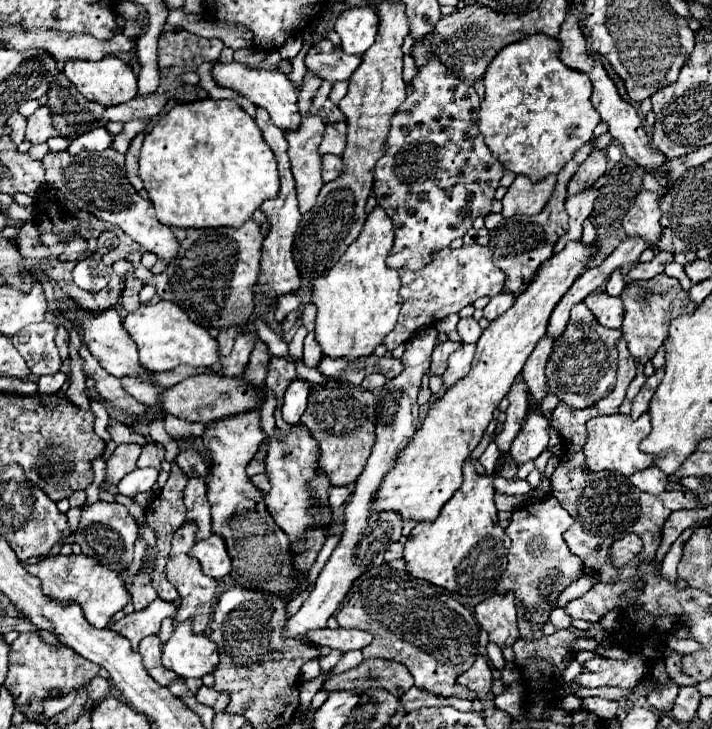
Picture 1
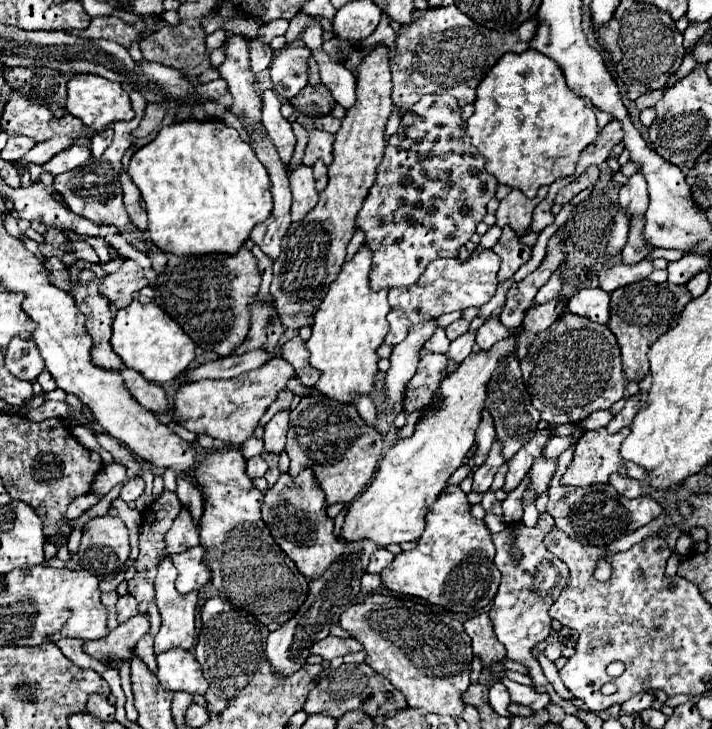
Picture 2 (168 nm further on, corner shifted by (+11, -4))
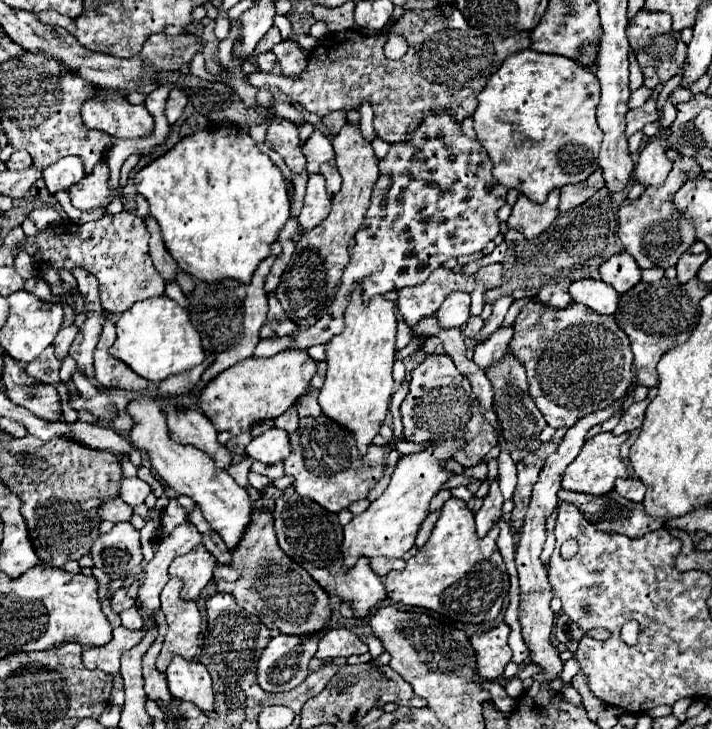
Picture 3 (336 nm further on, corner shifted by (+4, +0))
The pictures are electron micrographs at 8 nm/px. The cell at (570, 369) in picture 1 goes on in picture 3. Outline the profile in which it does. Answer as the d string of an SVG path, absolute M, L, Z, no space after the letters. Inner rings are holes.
M530 300L514 322L510 350L526 366L530 396L546 422L570 428L580 418L622 400L632 384L632 350L614 316L600 316L582 304L554 310Z

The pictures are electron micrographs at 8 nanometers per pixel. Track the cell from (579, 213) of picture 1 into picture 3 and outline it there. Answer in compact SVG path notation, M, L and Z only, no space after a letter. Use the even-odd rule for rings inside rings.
M512 324L500 326L482 344L476 344L474 346L474 362L480 368L486 368L488 364L492 364L494 360L498 360L506 352L506 348L510 344L510 338L512 338Z

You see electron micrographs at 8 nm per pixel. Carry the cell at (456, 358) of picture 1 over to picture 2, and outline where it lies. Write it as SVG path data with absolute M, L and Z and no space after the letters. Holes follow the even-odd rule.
M469 330L463 336L459 336L457 340L453 340L451 346L449 346L449 358L455 360L455 362L463 362L471 354L475 338L477 338L477 332Z

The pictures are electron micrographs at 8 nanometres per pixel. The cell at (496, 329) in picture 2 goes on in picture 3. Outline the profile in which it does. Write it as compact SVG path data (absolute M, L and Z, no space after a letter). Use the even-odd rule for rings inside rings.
M508 350L496 364L488 366L484 372L486 372L486 376L488 376L488 380L492 382L492 388L494 388L494 412L498 414L498 420L502 424L502 436L508 444L512 460L518 464L528 454L532 454L540 448L540 444L542 444L540 442L540 432L544 430L546 420L544 420L544 416L540 414L540 410L536 408L536 404L530 398L526 368L512 354L512 350Z

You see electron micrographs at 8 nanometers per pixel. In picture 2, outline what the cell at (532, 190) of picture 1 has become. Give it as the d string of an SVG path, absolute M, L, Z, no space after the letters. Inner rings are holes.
M549 186L541 188L537 192L537 196L533 200L529 200L525 194L521 194L517 190L511 190L511 194L505 200L501 200L499 210L495 214L497 216L497 226L499 228L511 226L519 236L527 234L533 210L535 210L537 204L541 204L541 198L545 198L547 192L549 192Z

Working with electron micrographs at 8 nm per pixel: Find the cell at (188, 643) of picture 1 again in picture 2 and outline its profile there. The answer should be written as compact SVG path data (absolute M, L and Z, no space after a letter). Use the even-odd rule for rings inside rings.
M167 650L157 656L157 678L165 690L203 694L207 690L207 680L195 660L187 650Z

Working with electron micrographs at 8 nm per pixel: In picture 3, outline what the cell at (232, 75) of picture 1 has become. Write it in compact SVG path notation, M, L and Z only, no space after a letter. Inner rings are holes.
M272 120L268 126L266 144L284 158L286 166L292 172L300 174L306 170L306 160L298 138L298 126L290 120Z

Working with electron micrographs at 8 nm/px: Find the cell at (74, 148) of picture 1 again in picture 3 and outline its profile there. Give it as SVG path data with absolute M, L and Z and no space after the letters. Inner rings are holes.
M64 156L56 164L46 168L42 178L50 194L56 194L58 190L68 190L72 184L84 178L84 162L80 160L80 156Z

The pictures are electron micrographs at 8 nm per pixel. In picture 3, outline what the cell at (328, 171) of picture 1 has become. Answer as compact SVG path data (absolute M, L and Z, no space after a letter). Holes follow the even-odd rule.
M322 164L320 174L324 174L324 178L326 178L326 192L330 196L334 196L340 190L340 184L342 184L342 178L340 178L338 170L334 166L330 166L330 164Z

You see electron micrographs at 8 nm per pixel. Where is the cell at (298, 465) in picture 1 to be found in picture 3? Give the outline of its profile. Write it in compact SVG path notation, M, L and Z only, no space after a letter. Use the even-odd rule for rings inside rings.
M294 486L286 488L282 496L276 500L274 508L274 530L280 548L296 560L302 568L312 574L314 580L328 592L338 594L340 598L352 602L354 616L364 618L370 614L370 610L386 598L384 584L380 578L372 572L368 558L360 558L354 568L344 568L342 564L342 526L338 522L338 516L320 508L314 500L296 494Z

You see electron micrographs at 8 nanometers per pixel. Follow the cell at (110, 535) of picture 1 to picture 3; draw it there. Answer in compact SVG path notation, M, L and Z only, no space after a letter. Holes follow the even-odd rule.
M116 522L110 532L94 540L90 556L110 578L126 578L142 562L140 532L130 522Z

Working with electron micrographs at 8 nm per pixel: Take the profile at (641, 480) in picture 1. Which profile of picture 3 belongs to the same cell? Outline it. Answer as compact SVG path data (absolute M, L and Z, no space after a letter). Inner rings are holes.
M618 478L616 484L614 484L616 492L628 500L634 500L634 502L642 502L644 500L644 484L638 480L638 478Z

